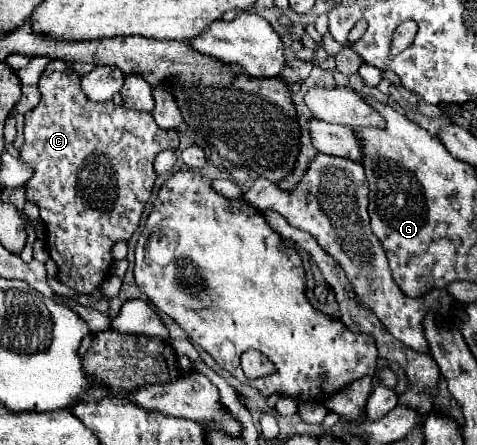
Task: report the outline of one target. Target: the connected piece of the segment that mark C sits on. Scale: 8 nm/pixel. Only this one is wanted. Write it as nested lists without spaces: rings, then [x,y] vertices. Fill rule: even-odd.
[[[60,59],[46,65],[44,73],[40,75],[38,89],[42,93],[42,101],[34,111],[26,113],[26,141],[20,149],[22,161],[34,169],[34,177],[28,183],[28,201],[38,203],[40,207],[40,219],[46,225],[48,253],[58,265],[56,279],[78,293],[92,295],[102,289],[102,283],[110,273],[110,263],[114,261],[112,245],[118,241],[128,241],[140,223],[144,205],[152,195],[152,185],[156,179],[152,167],[156,155],[164,149],[178,149],[178,133],[174,129],[160,129],[150,113],[112,105],[110,101],[88,101],[82,93],[78,73],[68,69],[68,65]],[[100,123],[106,125],[102,131],[98,129]]]

